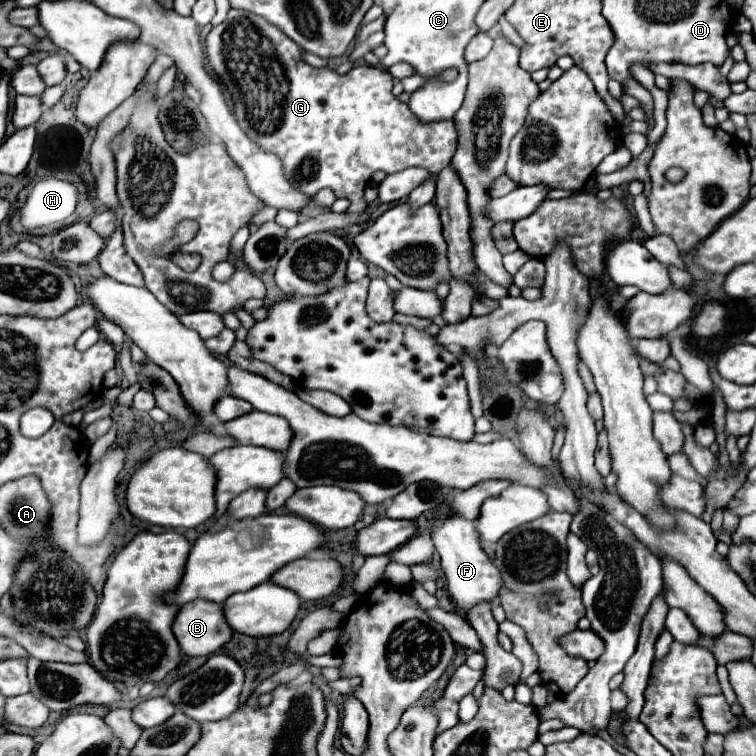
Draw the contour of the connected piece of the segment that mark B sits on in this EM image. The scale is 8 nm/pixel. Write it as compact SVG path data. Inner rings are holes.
M190 601L182 605L174 617L172 631L186 657L212 655L232 637L222 605L210 601Z

